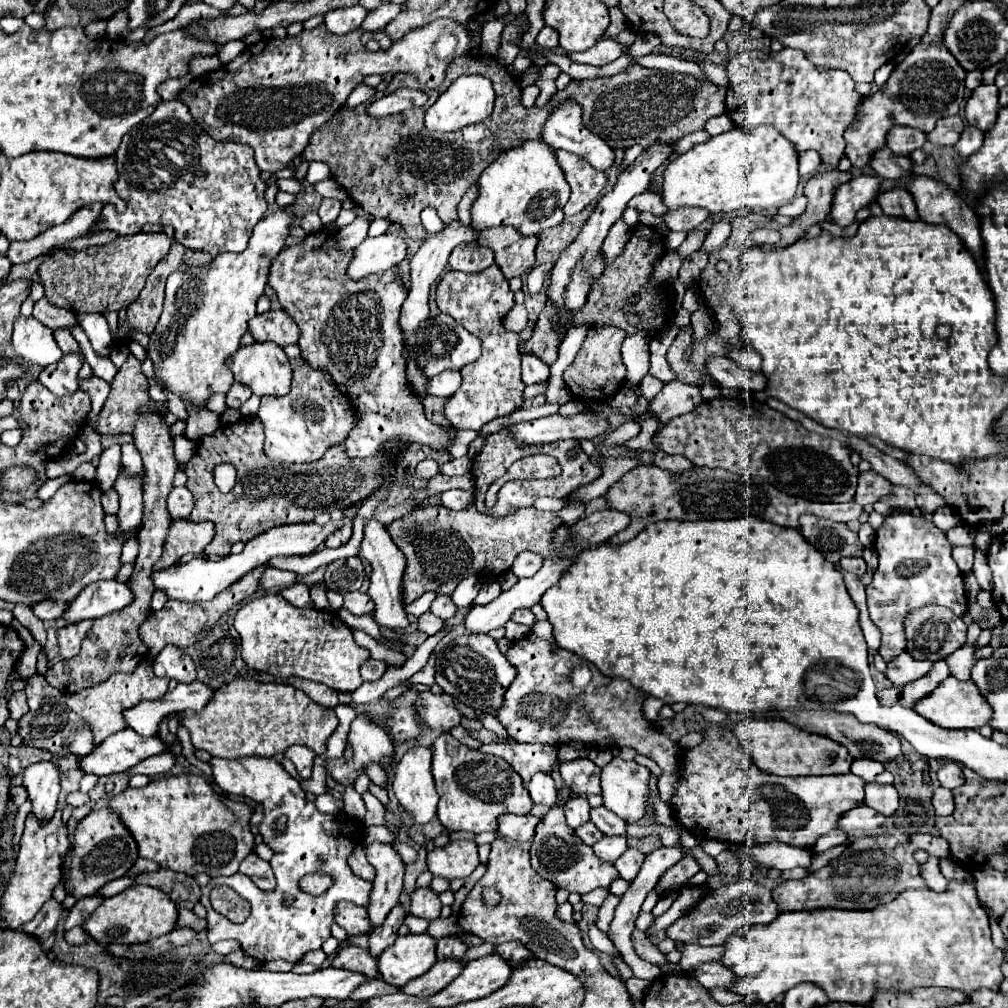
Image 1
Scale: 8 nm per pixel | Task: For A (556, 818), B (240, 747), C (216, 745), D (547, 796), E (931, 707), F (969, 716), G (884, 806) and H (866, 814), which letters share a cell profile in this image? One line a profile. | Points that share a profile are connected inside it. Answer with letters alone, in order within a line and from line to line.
A
B C
D
E F
G
H

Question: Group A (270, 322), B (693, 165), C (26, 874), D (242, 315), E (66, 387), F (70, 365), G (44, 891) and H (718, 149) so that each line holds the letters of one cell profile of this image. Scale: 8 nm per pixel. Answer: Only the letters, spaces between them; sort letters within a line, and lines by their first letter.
A
B H
C G
D
E F

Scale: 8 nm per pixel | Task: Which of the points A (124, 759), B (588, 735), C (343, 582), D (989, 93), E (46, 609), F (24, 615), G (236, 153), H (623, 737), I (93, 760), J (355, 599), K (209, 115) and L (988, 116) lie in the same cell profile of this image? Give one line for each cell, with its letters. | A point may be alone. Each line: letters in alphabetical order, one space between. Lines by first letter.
A I
B H
C
D L
E
F
G
J
K

